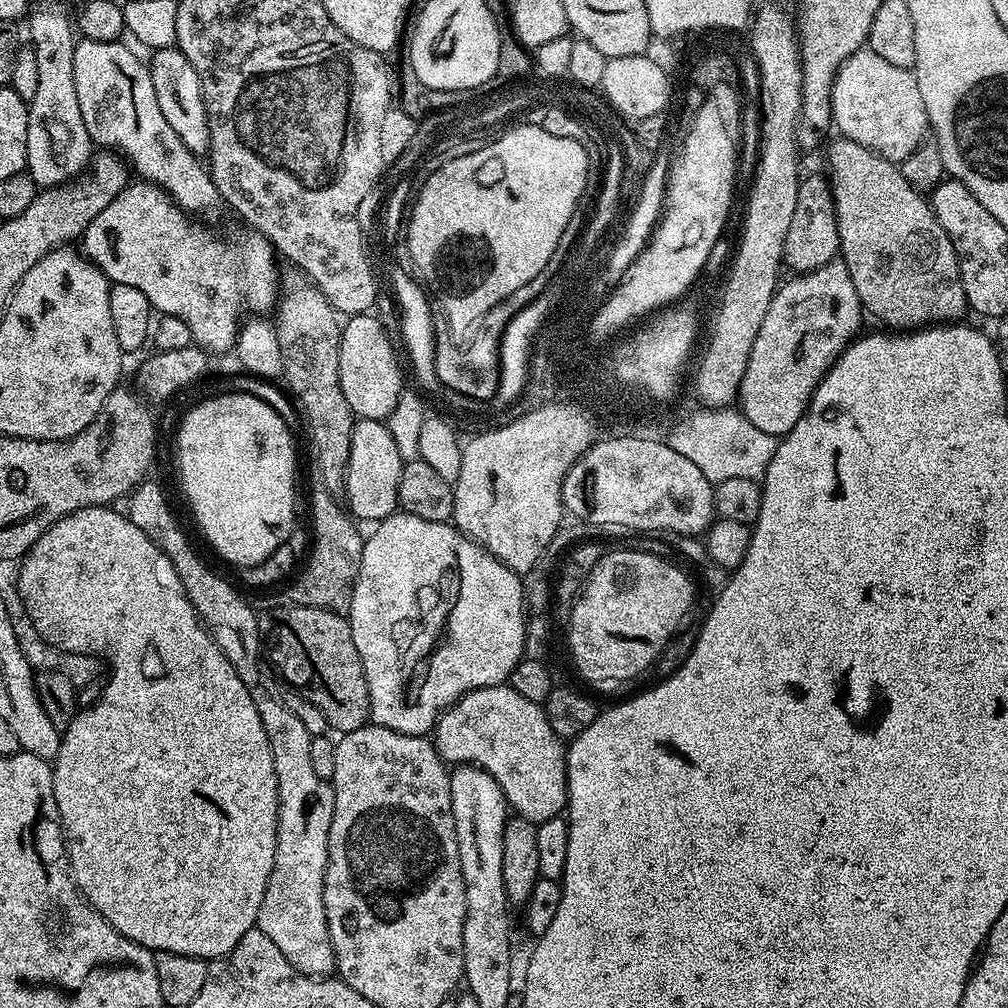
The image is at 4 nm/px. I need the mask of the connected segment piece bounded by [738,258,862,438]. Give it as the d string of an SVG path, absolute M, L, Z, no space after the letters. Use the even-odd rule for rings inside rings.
M834 259L812 272L796 274L791 278L793 280L788 280L785 284L783 281L777 287L770 302L770 310L766 310L766 318L762 318L762 326L754 338L750 358L746 362L746 372L742 374L738 397L739 411L750 418L750 422L754 422L758 430L766 430L766 434L777 438L783 438L798 422L798 418L802 418L814 390L820 385L820 379L861 331L862 305L858 290L854 290L850 270L846 270L843 260Z

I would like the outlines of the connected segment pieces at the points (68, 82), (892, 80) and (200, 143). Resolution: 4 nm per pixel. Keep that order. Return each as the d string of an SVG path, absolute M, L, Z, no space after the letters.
M40 8L27 17L28 36L34 58L38 58L38 94L28 104L28 130L26 132L26 156L28 167L37 189L58 188L75 181L84 167L94 160L94 145L82 120L82 109L78 106L78 90L74 84L74 54L78 39L74 20L60 8Z
M867 46L859 48L853 56L846 58L846 62L843 66L836 71L836 77L832 83L832 124L834 125L834 128L837 128L837 130L840 131L837 133L839 133L841 137L844 137L847 140L854 140L862 146L866 146L870 150L874 150L878 155L885 156L887 160L903 162L916 147L925 143L926 137L930 132L926 106L922 102L921 92L918 91L918 82L916 81L915 71L903 68L902 66L894 66L894 62L888 62L886 58L882 58L881 55L874 54L871 48Z
M158 48L151 53L150 67L155 93L158 94L158 106L174 129L174 134L182 138L184 145L195 156L203 157L212 147L212 127L208 121L206 102L202 94L202 82L198 78L198 70L190 66L190 58L182 54L179 48Z

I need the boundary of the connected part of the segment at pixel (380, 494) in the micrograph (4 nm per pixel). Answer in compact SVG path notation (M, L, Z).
M357 419L352 426L350 454L344 468L342 496L348 499L347 511L357 521L371 522L382 521L397 511L398 478L402 478L405 463L398 454L398 446L394 446L394 436L385 421Z

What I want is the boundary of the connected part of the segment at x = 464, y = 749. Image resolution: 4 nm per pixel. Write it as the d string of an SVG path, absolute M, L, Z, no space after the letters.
M507 683L470 690L441 712L434 729L436 752L449 766L475 766L486 770L502 786L508 807L515 815L525 816L533 824L542 823L565 811L568 802L568 761L566 744L552 729L541 705L522 698Z

